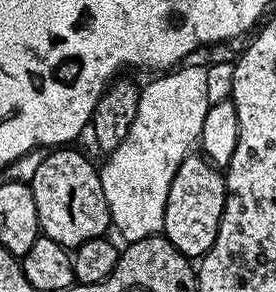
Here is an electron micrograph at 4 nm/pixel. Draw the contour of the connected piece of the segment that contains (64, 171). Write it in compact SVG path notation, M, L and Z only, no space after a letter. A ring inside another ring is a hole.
M58 146L47 151L46 156L34 168L34 177L28 180L32 194L36 198L36 214L41 235L52 238L52 242L60 242L67 250L80 247L92 238L106 236L111 231L110 211L104 198L104 186L99 169L82 152L77 152L74 146Z

